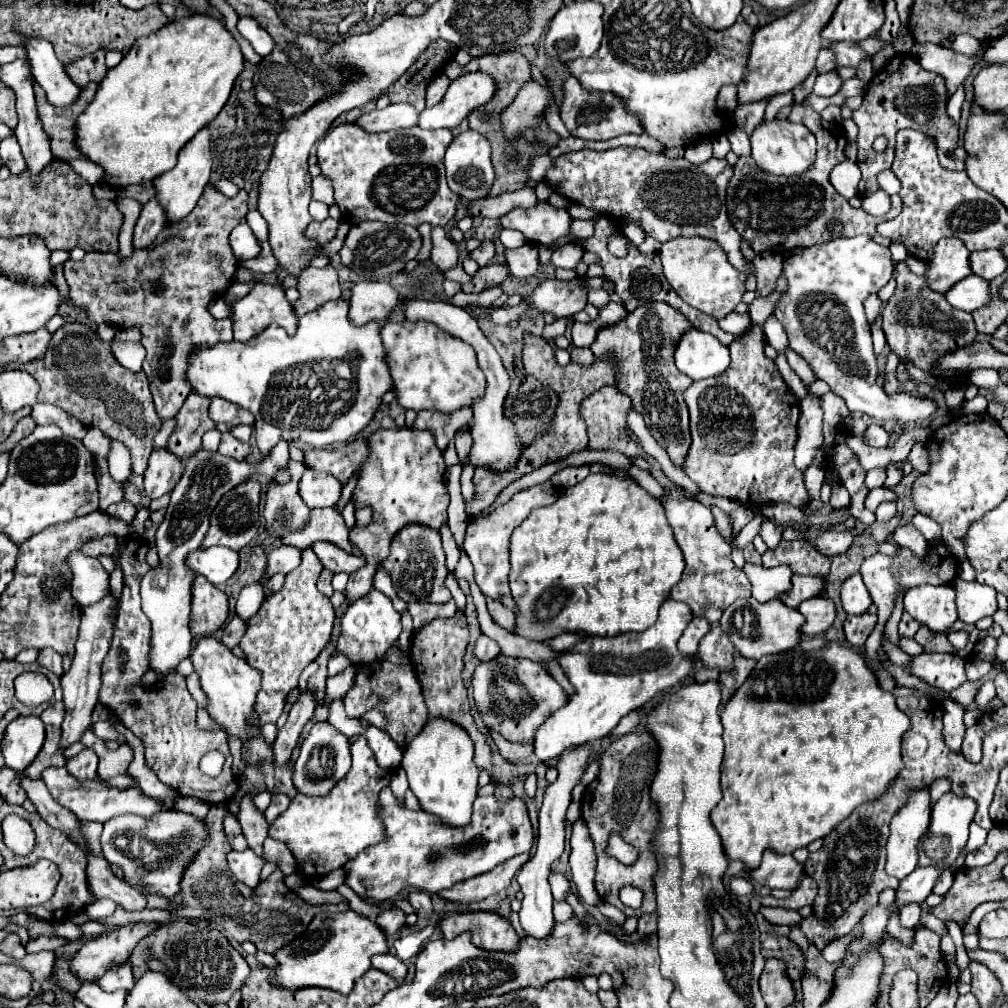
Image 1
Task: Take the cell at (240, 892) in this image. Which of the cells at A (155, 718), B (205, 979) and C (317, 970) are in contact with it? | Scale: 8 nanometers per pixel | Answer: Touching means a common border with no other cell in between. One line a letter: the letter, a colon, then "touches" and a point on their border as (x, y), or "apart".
A: touches (219, 804)
B: touches (221, 930)
C: touches (307, 927)

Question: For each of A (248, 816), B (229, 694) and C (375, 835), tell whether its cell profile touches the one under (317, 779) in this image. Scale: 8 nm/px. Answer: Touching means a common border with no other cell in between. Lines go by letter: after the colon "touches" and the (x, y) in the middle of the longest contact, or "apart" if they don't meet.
A: apart
B: touches (292, 778)
C: touches (334, 784)

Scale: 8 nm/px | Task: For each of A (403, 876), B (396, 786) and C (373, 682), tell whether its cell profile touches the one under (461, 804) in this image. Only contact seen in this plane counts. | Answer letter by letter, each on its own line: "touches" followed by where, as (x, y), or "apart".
A: touches (452, 824)
B: touches (406, 775)
C: touches (416, 734)

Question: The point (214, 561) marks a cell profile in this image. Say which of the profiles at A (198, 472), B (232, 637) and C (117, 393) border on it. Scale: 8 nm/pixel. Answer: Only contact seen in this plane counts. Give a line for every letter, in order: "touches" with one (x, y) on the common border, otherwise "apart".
A: touches (186, 564)
B: apart
C: apart

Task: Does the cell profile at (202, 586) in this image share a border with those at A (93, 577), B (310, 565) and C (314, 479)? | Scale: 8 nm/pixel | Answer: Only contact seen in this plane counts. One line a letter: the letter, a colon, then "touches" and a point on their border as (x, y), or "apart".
A: apart
B: apart
C: apart

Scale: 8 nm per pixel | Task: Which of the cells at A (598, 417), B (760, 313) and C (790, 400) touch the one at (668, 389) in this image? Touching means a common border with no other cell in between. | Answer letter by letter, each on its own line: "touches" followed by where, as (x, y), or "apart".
A: touches (627, 396)
B: apart
C: touches (688, 422)

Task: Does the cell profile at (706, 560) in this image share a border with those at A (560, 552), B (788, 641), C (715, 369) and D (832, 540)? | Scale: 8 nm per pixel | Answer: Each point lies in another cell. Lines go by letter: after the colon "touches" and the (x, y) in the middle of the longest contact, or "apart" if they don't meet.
A: touches (677, 544)
B: touches (731, 604)
C: apart
D: apart

